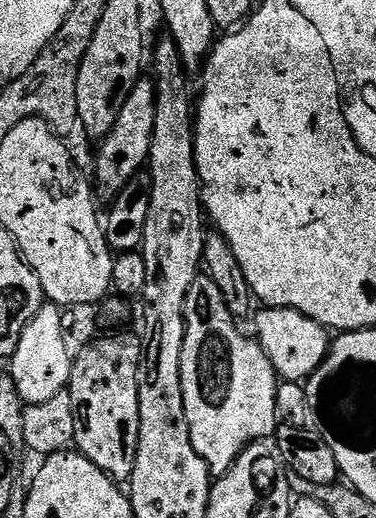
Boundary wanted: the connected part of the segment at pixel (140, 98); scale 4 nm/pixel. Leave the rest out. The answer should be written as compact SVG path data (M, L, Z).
M140 79L134 85L134 89L127 95L127 101L123 109L119 112L119 117L115 125L106 137L100 138L101 150L97 153L97 181L95 177L95 193L102 202L113 203L118 195L127 187L130 180L136 178L138 174L146 168L151 151L151 139L155 131L155 103L157 102L157 87L152 80Z

